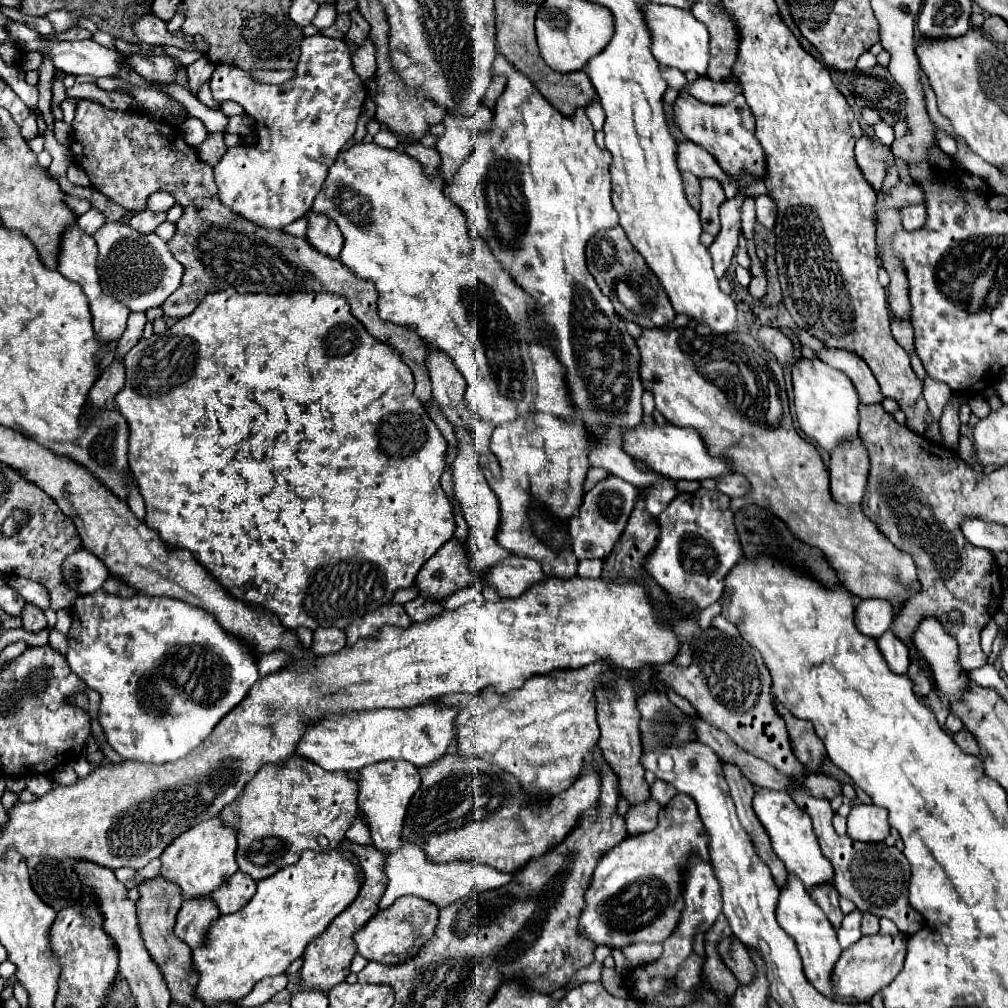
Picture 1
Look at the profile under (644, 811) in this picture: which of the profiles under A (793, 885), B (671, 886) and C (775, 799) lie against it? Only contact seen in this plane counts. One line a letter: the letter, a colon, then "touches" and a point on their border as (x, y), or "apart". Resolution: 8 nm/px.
A: apart
B: touches (648, 830)
C: apart

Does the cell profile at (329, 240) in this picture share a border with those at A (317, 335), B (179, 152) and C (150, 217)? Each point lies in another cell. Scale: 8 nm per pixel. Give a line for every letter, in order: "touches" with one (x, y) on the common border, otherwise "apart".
A: apart
B: touches (315, 248)
C: apart

